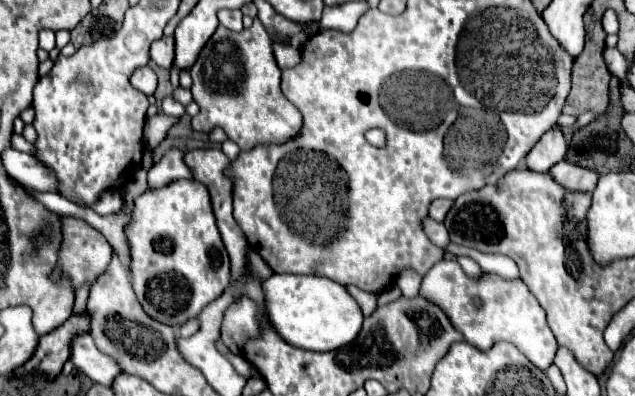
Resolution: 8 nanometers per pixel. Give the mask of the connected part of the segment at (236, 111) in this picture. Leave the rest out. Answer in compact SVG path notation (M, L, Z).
M258 18L252 28L238 33L219 25L190 74L194 102L200 106L200 114L192 118L196 132L210 134L214 128L222 128L242 150L250 150L256 144L284 144L296 138L304 124L300 110L280 90L280 68L274 60L272 40Z

